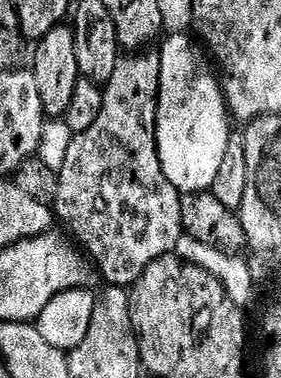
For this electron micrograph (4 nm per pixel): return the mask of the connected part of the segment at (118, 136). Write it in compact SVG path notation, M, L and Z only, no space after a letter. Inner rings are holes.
M151 51L149 55L143 55L147 53L127 53L118 58L116 66L113 71L113 75L111 75L111 79L107 82L107 84L103 87L103 97L102 97L102 109L99 113L97 113L97 121L93 121L93 125L89 125L89 129L85 129L84 131L78 132L72 138L71 144L69 145L69 149L65 153L65 165L61 165L61 169L57 172L57 182L55 185L55 193L53 196L53 215L56 220L59 219L64 223L65 226L68 227L66 230L69 232L70 238L74 240L76 244L85 252L88 260L93 264L94 270L96 272L99 271L103 274L103 283L113 286L113 287L126 287L130 288L135 282L138 281L141 273L145 271L147 266L153 261L157 261L160 257L167 254L172 254L177 245L177 241L180 240L181 235L183 234L183 222L181 221L181 205L180 201L182 199L182 194L177 188L173 185L171 181L166 177L165 171L161 168L161 161L159 160L159 146L157 145L157 141L155 140L155 117L156 117L156 109L158 107L158 94L159 94L159 79L160 79L160 59L158 52Z

